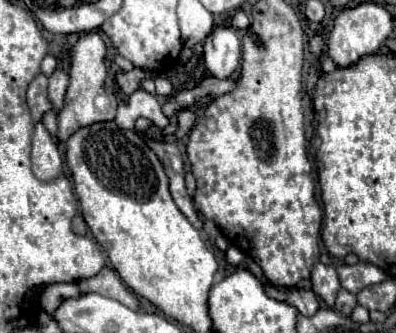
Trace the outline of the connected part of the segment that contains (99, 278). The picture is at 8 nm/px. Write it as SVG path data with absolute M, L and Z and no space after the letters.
M109 267L99 271L95 277L79 281L77 285L83 293L99 293L103 297L109 297L109 299L115 299L115 301L123 303L125 307L131 307L133 311L139 309L139 299L131 291L125 289L119 275Z

